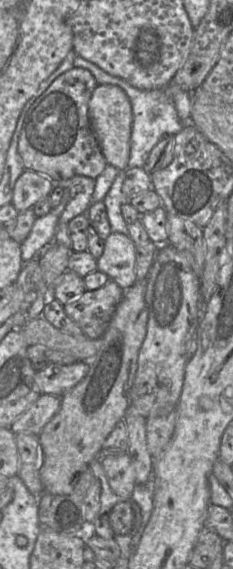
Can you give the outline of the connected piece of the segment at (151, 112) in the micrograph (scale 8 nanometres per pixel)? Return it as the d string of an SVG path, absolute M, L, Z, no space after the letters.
M76 55L74 65L89 70L98 85L114 85L120 87L128 96L132 106L132 132L129 140L129 168L143 168L153 147L163 138L171 138L187 125L179 119L177 109L165 88L140 90L129 85L121 78L108 74L91 61Z

